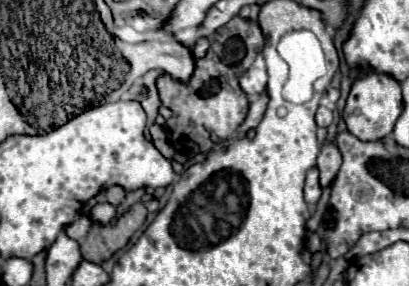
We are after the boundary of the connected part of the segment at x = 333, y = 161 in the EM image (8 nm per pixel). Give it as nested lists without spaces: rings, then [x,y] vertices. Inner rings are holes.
[[[326,143],[318,155],[318,171],[320,171],[320,185],[322,189],[330,187],[330,183],[334,181],[338,169],[342,165],[342,155],[338,151],[336,145]]]

